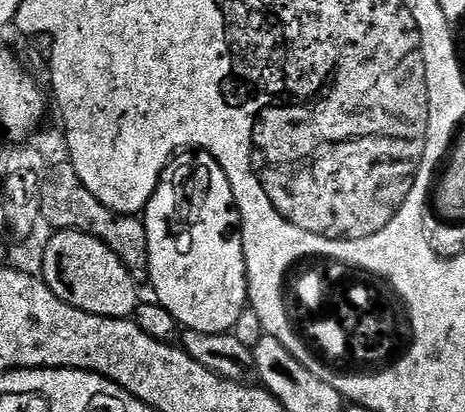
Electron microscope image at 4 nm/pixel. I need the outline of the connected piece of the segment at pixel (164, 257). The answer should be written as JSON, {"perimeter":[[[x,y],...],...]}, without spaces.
{"perimeter":[[[206,151],[175,155],[163,171],[152,197],[146,202],[144,222],[150,258],[148,283],[154,286],[153,298],[168,309],[176,323],[187,331],[233,332],[247,310],[250,282],[246,280],[240,213],[234,206],[232,189],[224,169],[220,169],[218,162]]]}

